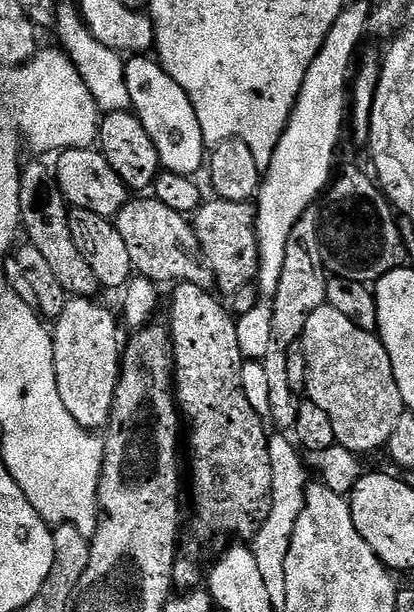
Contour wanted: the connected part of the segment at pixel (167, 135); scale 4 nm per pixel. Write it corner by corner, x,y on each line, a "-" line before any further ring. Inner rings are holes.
134,55
125,62
123,81
127,85
132,112
147,132
159,166
165,172
193,178
201,165
203,168
208,146
202,139
199,123
184,89
163,71
157,60
150,59
146,55

